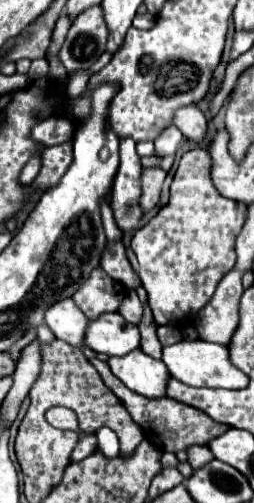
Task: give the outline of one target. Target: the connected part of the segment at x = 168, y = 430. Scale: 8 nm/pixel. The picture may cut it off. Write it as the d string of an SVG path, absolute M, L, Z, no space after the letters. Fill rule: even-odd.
M92 359L92 365L98 369L102 381L106 383L106 387L124 403L124 407L128 409L128 413L132 415L132 419L144 429L146 439L152 441L152 445L156 445L160 451L170 451L170 453L178 453L178 451L186 451L192 445L208 445L214 437L226 433L230 429L230 425L224 423L216 423L214 419L210 419L204 411L184 405L176 399L170 397L162 397L162 399L148 399L142 397L138 393L130 393L124 383L112 375L112 371L108 369L108 363L100 361L100 359Z

